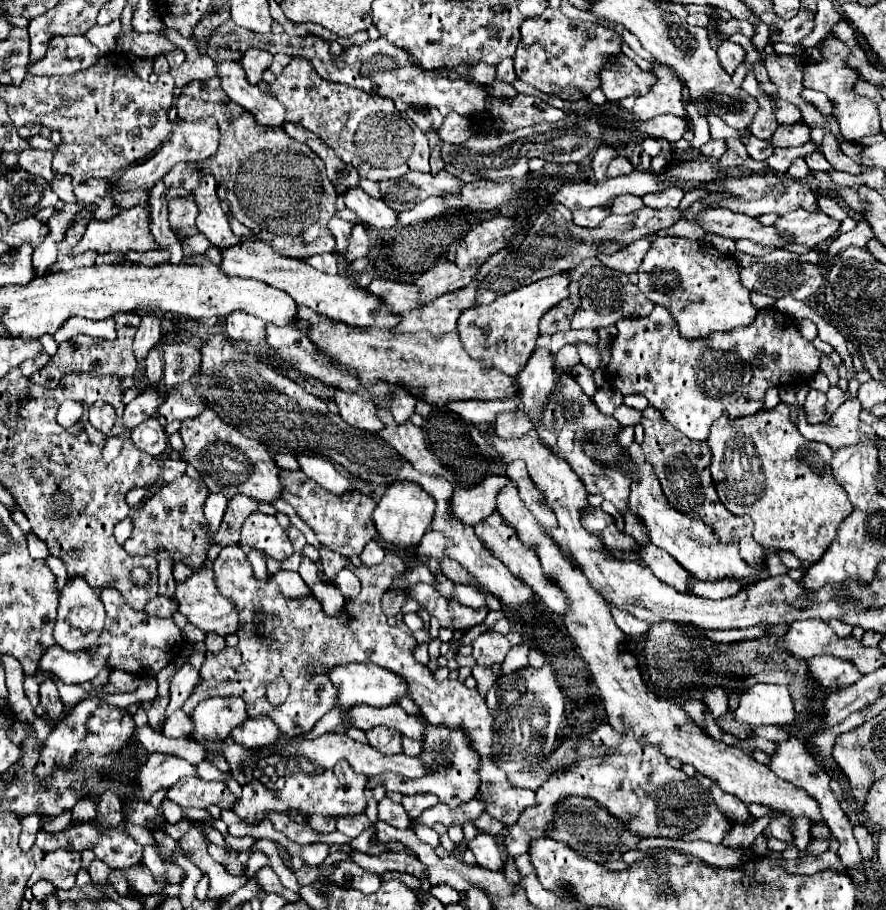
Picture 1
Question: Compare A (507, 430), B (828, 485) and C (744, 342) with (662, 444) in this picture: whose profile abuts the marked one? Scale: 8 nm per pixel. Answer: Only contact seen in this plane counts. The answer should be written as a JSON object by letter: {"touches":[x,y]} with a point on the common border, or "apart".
{"A":"apart","B":{"touches":[722,502]},"C":{"touches":[664,417]}}

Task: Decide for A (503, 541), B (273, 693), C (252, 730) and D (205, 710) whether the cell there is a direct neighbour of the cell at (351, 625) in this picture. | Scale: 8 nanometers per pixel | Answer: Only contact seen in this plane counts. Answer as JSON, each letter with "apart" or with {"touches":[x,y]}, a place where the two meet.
{"A":"apart","B":{"touches":[272,682]},"C":{"touches":[268,718]},"D":{"touches":[223,696]}}

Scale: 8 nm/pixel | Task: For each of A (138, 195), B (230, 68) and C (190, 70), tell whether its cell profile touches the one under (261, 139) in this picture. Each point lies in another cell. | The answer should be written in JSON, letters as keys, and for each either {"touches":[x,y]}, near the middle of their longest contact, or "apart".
{"A":{"touches":[217,129]},"B":{"touches":[243,106]},"C":{"touches":[198,80]}}

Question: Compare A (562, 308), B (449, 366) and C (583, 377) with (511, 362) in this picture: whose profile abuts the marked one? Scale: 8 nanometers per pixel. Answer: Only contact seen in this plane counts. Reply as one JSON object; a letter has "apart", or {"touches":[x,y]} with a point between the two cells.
{"A":{"touches":[548,310]},"B":{"touches":[478,361]},"C":"apart"}

